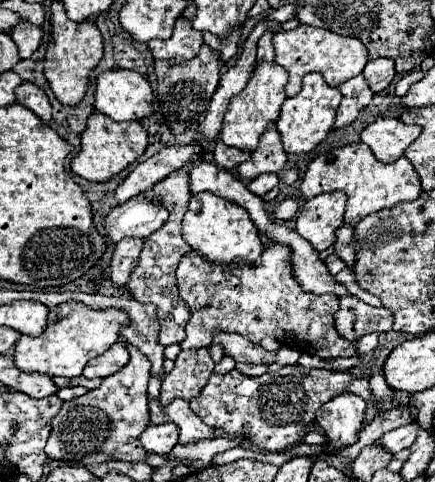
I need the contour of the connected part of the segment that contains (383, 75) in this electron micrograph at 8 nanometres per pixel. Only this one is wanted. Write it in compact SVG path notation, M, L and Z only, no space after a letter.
M379 58L379 60L369 60L367 66L363 68L365 80L373 92L385 90L393 76L395 76L395 62L389 58Z

